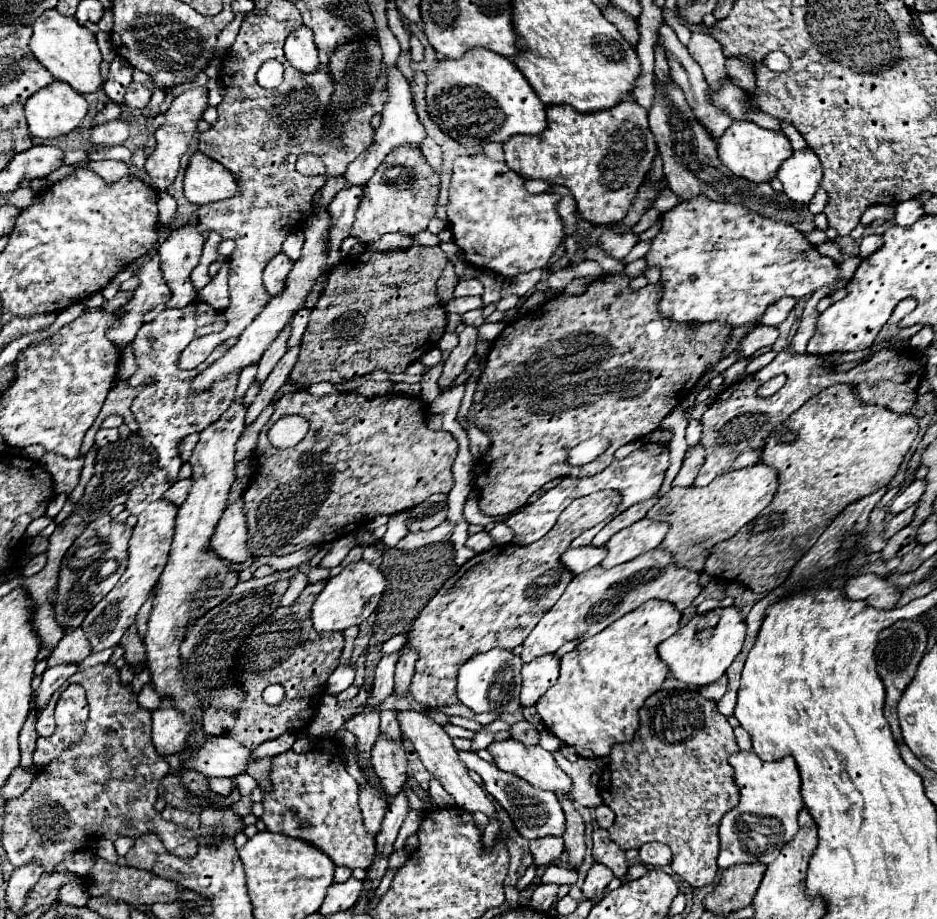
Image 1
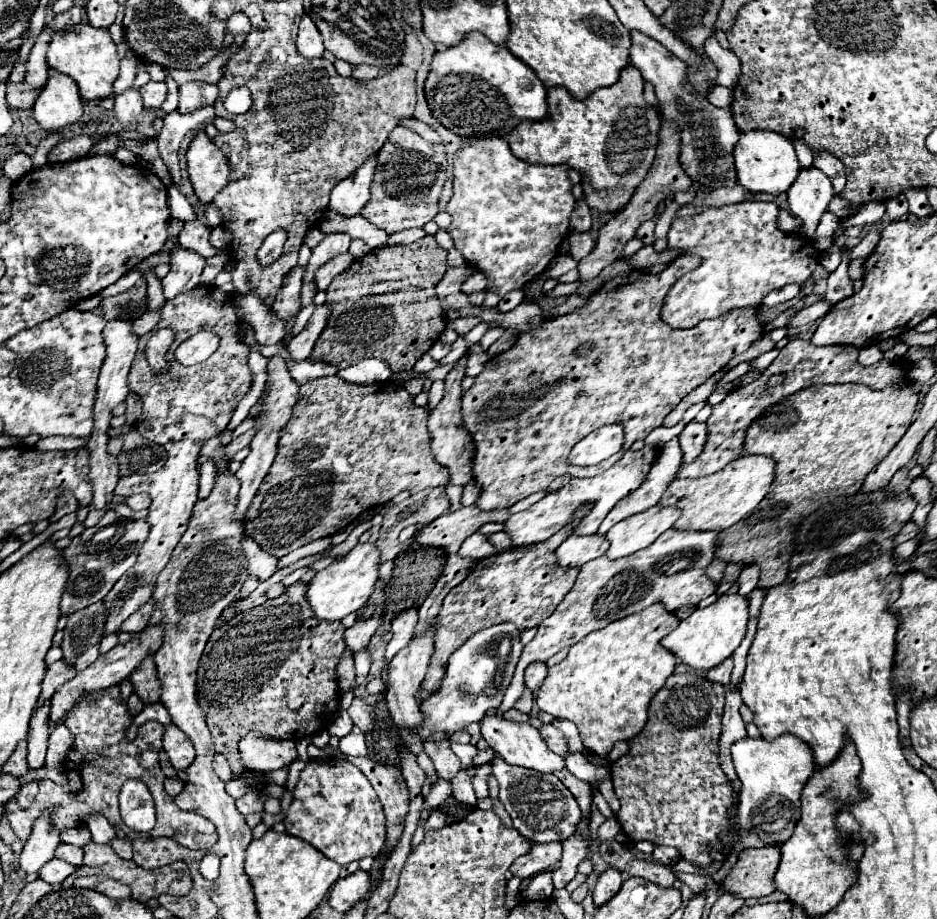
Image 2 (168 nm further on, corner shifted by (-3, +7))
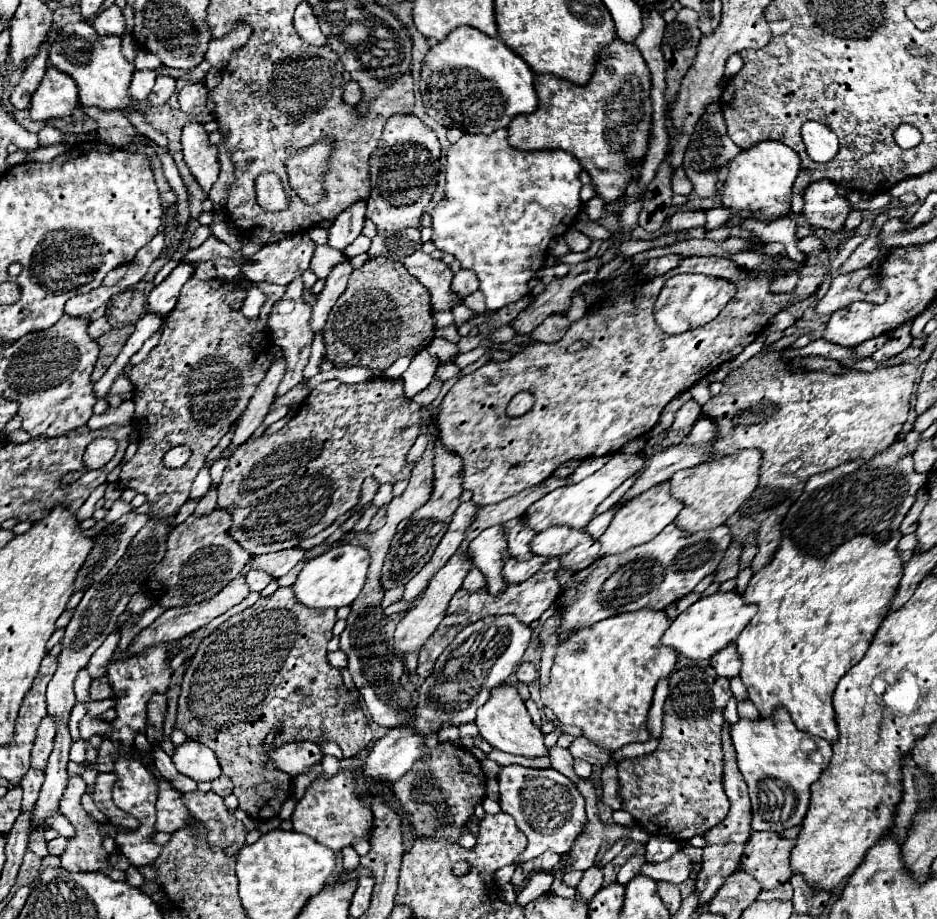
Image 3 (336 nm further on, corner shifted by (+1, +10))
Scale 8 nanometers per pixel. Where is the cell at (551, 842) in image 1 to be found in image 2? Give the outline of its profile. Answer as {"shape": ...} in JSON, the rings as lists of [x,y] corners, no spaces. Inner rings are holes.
{"shape":[[[543,843],[543,845],[533,845],[533,849],[527,855],[521,855],[515,859],[511,865],[513,877],[519,879],[529,879],[541,871],[551,871],[561,859],[561,843]]]}

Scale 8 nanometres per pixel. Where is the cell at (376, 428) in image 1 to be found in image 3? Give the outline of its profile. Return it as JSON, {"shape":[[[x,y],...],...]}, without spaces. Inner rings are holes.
{"shape":[[[397,378],[397,380],[367,380],[367,382],[359,382],[359,384],[343,384],[343,382],[337,382],[337,380],[329,380],[329,382],[323,382],[319,384],[303,402],[303,406],[299,408],[299,412],[275,434],[271,436],[259,436],[259,438],[251,438],[247,440],[243,446],[239,446],[233,456],[229,458],[229,464],[223,472],[223,478],[217,486],[219,490],[219,500],[217,500],[217,506],[219,508],[225,508],[231,512],[233,516],[233,526],[231,526],[231,536],[253,556],[257,554],[267,554],[267,552],[279,552],[279,550],[287,550],[287,548],[295,548],[299,542],[303,542],[305,538],[311,538],[315,534],[319,534],[321,530],[329,528],[339,516],[343,516],[345,512],[349,512],[357,500],[359,500],[359,494],[361,494],[361,484],[367,476],[373,476],[379,484],[385,484],[385,482],[399,482],[399,480],[409,480],[411,478],[411,472],[415,468],[415,462],[407,462],[407,454],[411,450],[411,446],[415,444],[415,438],[419,434],[419,404],[409,400],[405,394],[403,394],[403,380]]]}

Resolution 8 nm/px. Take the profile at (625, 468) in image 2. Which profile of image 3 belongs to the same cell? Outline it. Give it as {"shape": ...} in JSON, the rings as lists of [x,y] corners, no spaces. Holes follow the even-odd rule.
{"shape":[[[615,452],[609,456],[609,462],[597,470],[593,476],[585,478],[583,482],[579,484],[573,484],[573,486],[563,486],[563,488],[557,488],[549,494],[545,494],[541,500],[537,500],[535,504],[531,504],[531,508],[527,508],[525,512],[525,522],[527,526],[533,530],[533,532],[543,532],[551,526],[569,526],[569,528],[575,528],[575,530],[583,530],[597,506],[615,490],[619,488],[629,476],[633,476],[641,466],[645,464],[645,456],[643,454],[623,454],[623,452]]]}

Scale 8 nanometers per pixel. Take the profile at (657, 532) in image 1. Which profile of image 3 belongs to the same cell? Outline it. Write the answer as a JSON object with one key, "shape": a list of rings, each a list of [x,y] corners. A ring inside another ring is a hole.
{"shape":[[[663,482],[657,488],[651,488],[651,490],[643,492],[643,494],[639,494],[639,496],[635,496],[633,500],[629,500],[615,514],[615,518],[609,524],[609,528],[599,538],[599,542],[601,542],[601,556],[605,556],[605,554],[621,554],[621,552],[625,552],[629,548],[645,544],[647,540],[655,538],[667,524],[671,524],[675,520],[675,516],[681,512],[681,508],[683,508],[683,502],[675,500],[669,494],[667,482]]]}

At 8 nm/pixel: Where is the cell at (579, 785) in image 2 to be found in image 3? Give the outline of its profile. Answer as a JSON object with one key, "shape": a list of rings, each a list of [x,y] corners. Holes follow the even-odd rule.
{"shape":[[[551,748],[549,750],[549,760],[551,760],[551,768],[561,772],[563,776],[567,776],[573,784],[579,784],[579,776],[573,770],[573,756],[567,752],[567,748]]]}

